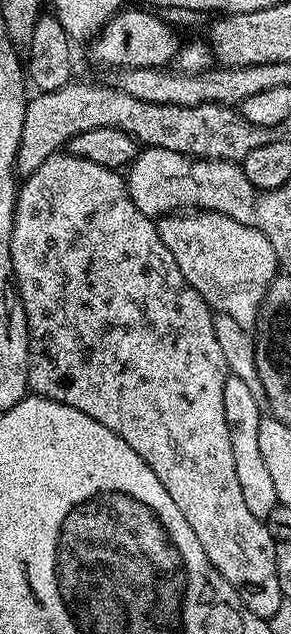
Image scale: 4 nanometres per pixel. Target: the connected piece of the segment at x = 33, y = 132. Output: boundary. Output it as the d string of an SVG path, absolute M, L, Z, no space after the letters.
M74 81L62 89L39 92L25 104L22 135L19 137L19 151L16 154L17 170L21 176L32 175L33 171L61 150L69 139L96 128L115 129L133 135L144 147L161 147L174 149L183 155L193 155L195 159L230 159L242 161L246 153L258 149L258 145L266 145L274 138L273 128L254 125L242 117L235 106L223 103L203 103L202 105L158 105L150 101L138 101L138 97L130 97L130 93L122 93L117 87L107 84L90 85Z

